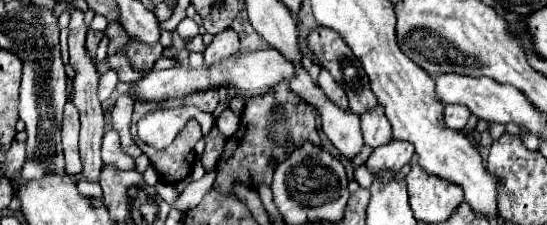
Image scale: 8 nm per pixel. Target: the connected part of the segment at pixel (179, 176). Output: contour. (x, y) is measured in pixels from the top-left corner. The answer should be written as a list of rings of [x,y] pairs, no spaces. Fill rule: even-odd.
[[[134,110],[134,114],[132,114],[132,122],[134,122],[132,124],[132,138],[142,148],[142,152],[150,158],[152,166],[158,170],[160,180],[168,182],[168,184],[176,184],[176,182],[184,180],[194,164],[194,158],[196,158],[194,144],[202,138],[200,124],[192,118],[192,120],[188,120],[188,124],[182,128],[182,132],[176,136],[176,140],[168,148],[146,150],[146,144],[136,134],[136,122],[140,120],[140,116],[142,114]]]

